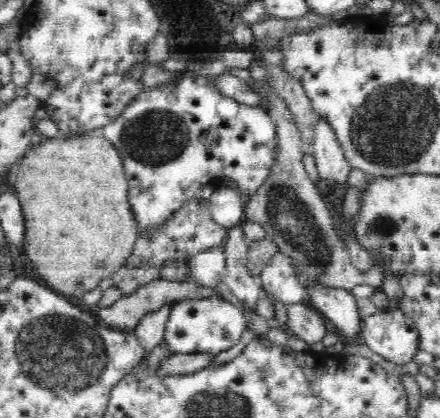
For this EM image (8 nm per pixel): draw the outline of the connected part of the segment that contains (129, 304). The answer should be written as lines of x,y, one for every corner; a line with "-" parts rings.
164,279
153,280
152,282
143,284
138,287
133,293
120,297
111,306
101,308
96,318
100,319
102,324
110,326
111,329
130,333
138,324
138,321
147,313
153,310
158,310
164,305
172,305
176,301
184,299
199,299
202,296
207,296
209,291
198,284
187,282
170,281

